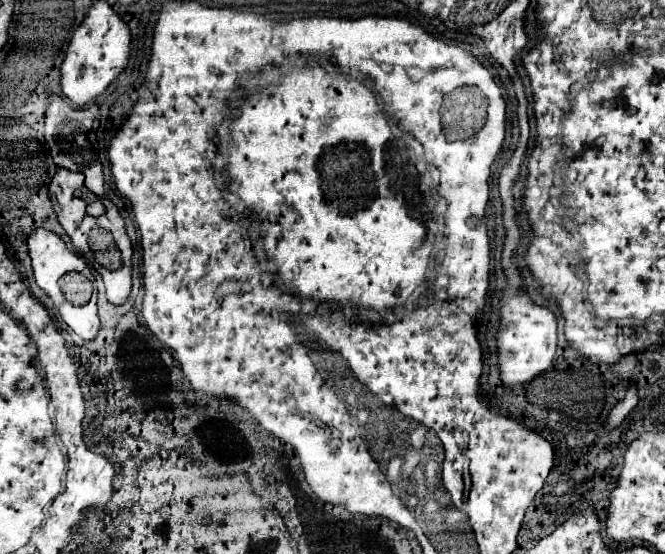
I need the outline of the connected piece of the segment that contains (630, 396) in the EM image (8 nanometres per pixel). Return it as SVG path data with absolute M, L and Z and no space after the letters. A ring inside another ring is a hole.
M631 385L627 391L625 391L625 397L611 409L609 413L609 419L605 421L607 429L613 429L613 427L619 427L619 423L629 415L629 411L637 405L639 401L639 395L637 395L637 387Z

